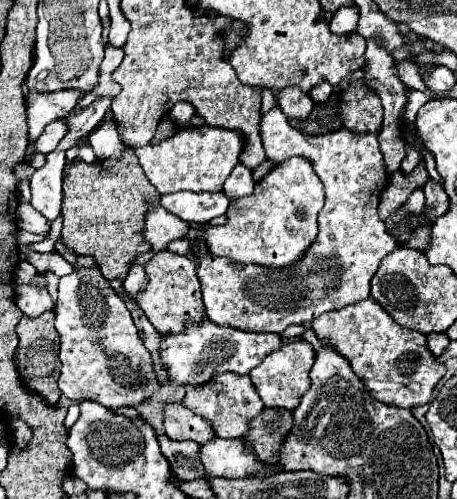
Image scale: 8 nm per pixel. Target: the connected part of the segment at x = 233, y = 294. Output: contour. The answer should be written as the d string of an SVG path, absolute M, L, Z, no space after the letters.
M279 107L271 109L261 119L261 139L263 147L269 159L275 163L281 163L291 157L303 157L311 161L313 171L325 185L325 207L319 213L319 233L313 245L303 253L301 259L295 261L295 265L283 267L283 269L271 269L263 265L239 265L231 259L217 257L209 251L209 245L203 237L191 239L191 245L195 245L195 257L197 257L197 277L201 283L203 293L203 305L207 317L225 327L235 327L241 331L267 331L267 333L283 333L289 325L309 325L315 317L327 311L337 311L347 305L359 303L369 297L369 281L375 275L379 261L397 249L395 241L391 241L391 235L385 229L385 223L379 219L377 205L379 195L387 187L387 173L383 169L383 157L379 151L377 135L355 135L347 129L339 129L325 135L303 135L301 131L293 129L287 123L287 117L281 113Z

